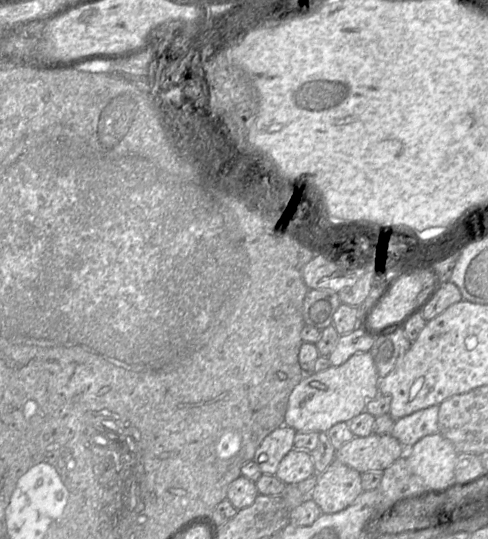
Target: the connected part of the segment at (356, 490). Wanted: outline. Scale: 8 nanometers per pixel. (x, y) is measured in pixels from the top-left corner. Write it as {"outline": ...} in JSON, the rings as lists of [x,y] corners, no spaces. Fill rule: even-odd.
{"outline":[[[337,460],[317,475],[317,483],[309,497],[324,514],[340,512],[351,505],[363,492],[361,473]]]}

